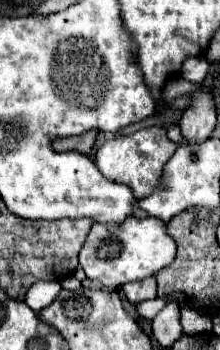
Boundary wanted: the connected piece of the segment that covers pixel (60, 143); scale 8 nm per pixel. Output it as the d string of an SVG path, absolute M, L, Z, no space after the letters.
M88 131L78 137L60 137L60 139L54 139L52 149L54 151L78 151L78 153L88 155L96 141L96 135L98 135L98 131Z

